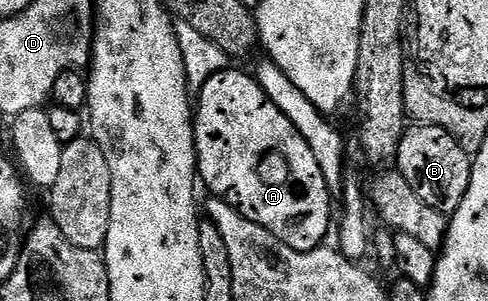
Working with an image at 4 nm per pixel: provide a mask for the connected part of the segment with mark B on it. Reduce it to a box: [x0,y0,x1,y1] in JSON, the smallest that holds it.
[395,123,472,212]

